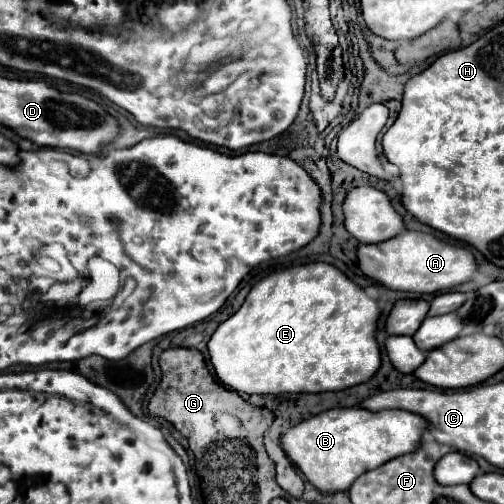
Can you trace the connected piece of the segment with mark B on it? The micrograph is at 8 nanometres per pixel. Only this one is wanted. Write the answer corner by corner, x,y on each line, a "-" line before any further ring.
361,406
333,408
333,410
325,410
317,416
303,420
301,424
289,428
281,436
281,448
297,464
297,468
307,476
307,480
315,488
319,488
323,492
339,492
339,490
349,488
363,472
379,468
381,464
385,464
385,462
389,462
401,454
415,452
421,446
421,440
423,440
427,428
429,428
429,424
425,418
421,418
419,414
411,414
407,410
371,412
371,410
361,408

